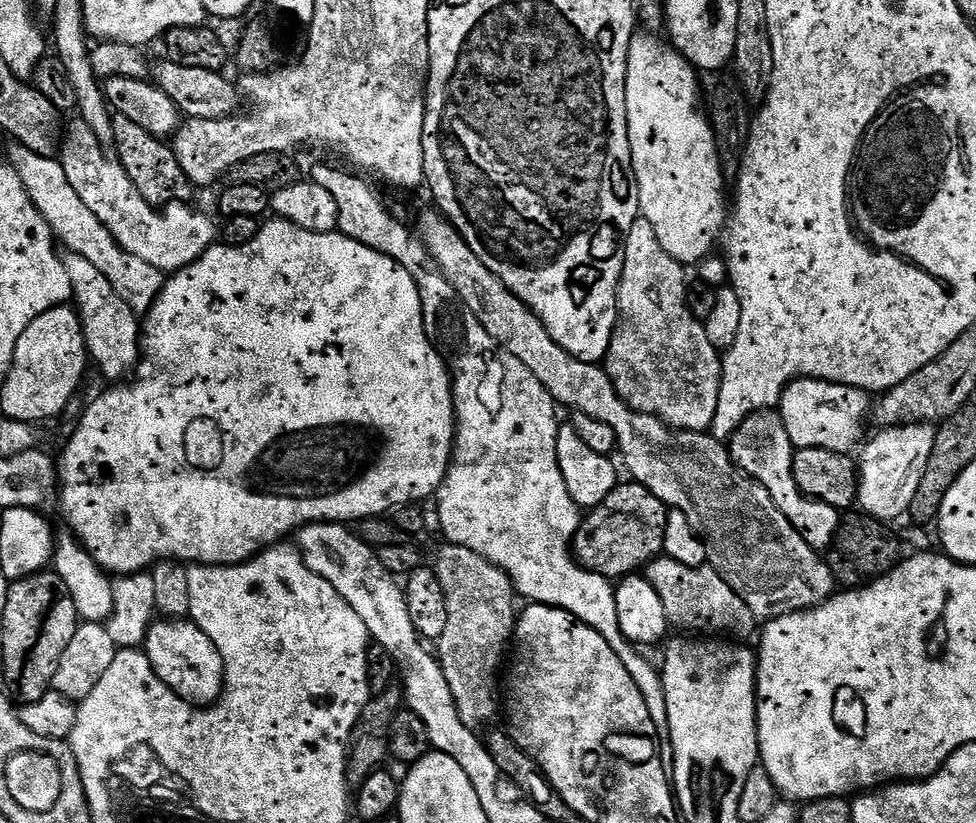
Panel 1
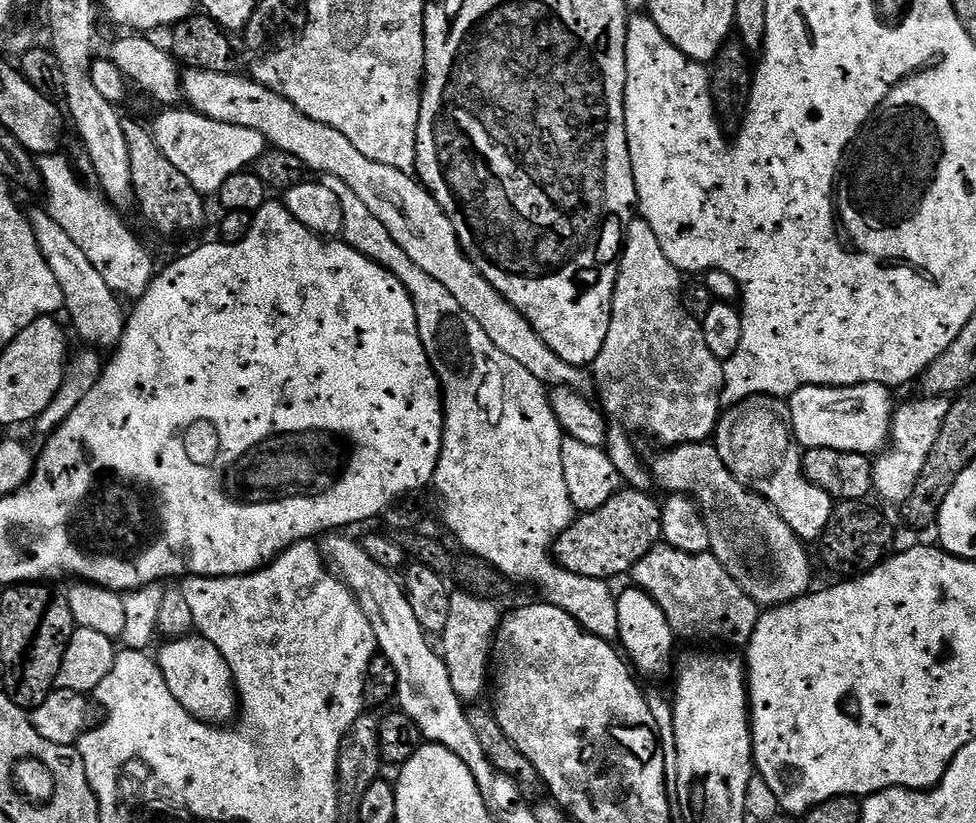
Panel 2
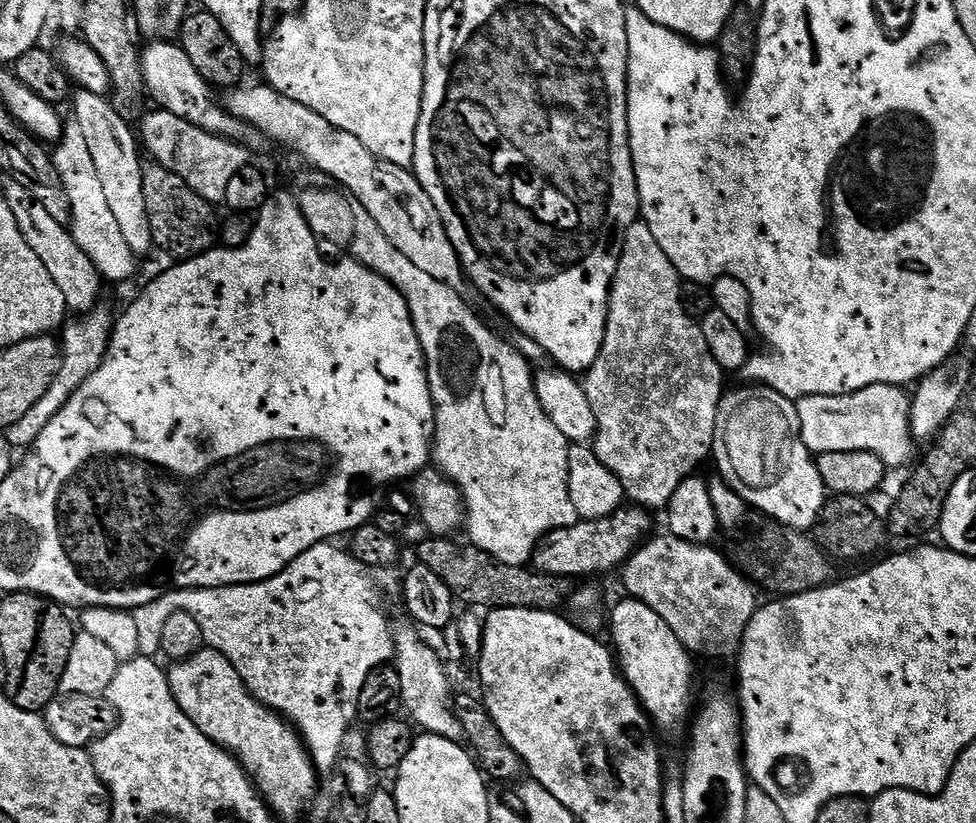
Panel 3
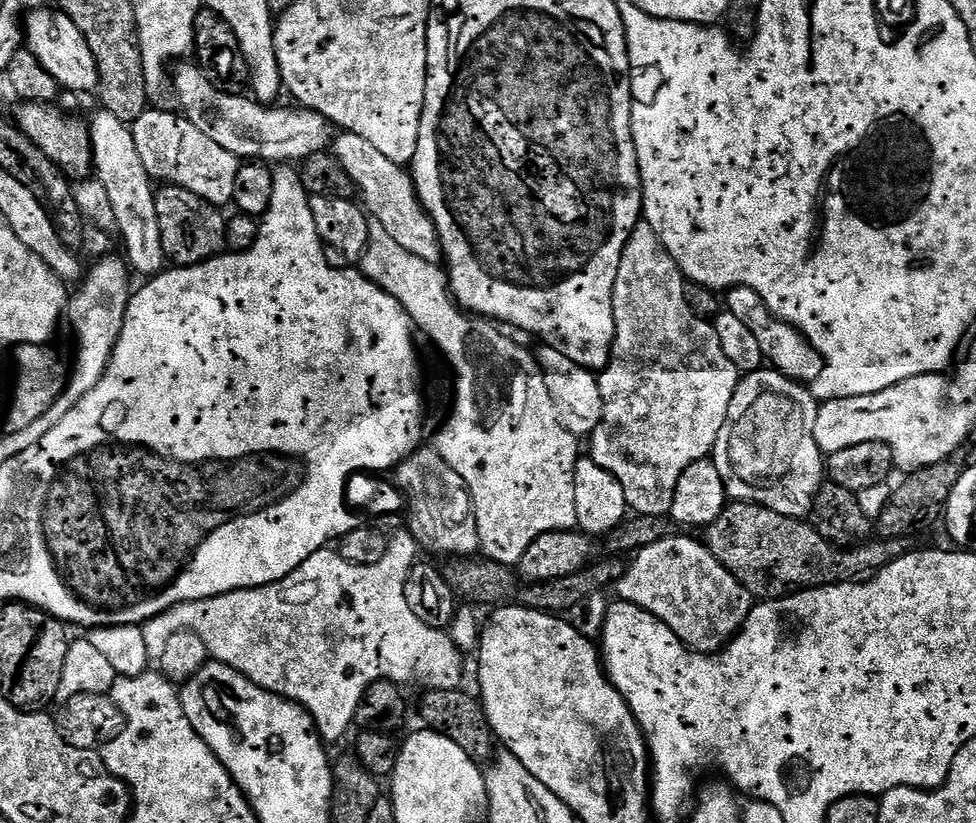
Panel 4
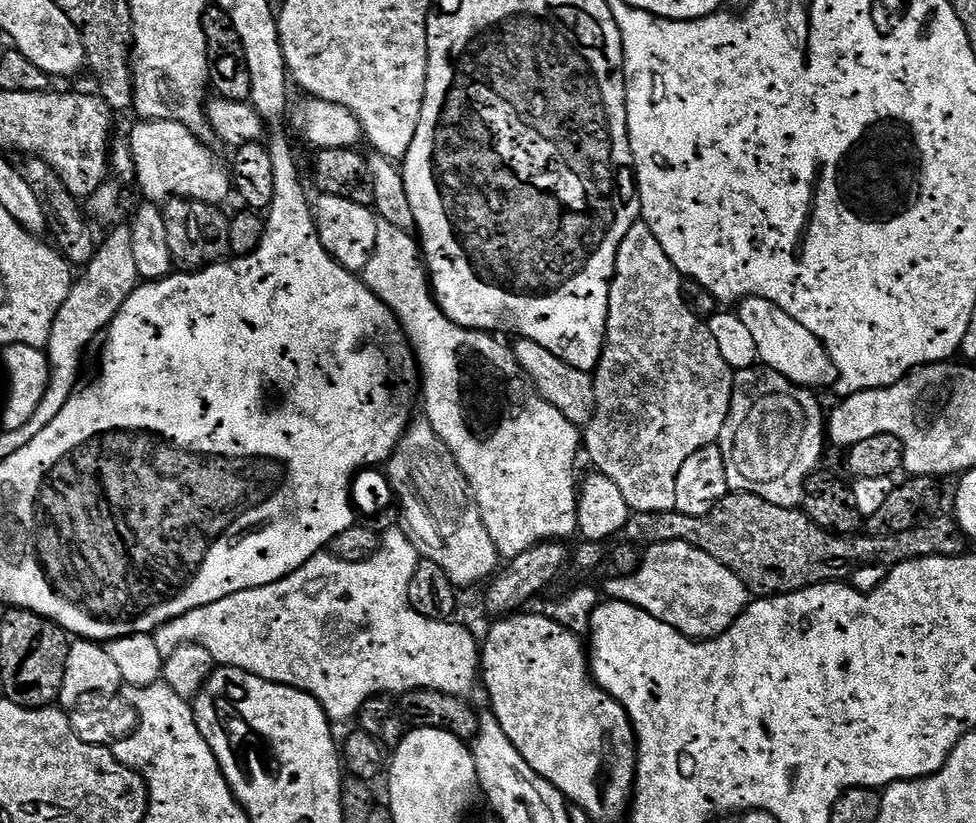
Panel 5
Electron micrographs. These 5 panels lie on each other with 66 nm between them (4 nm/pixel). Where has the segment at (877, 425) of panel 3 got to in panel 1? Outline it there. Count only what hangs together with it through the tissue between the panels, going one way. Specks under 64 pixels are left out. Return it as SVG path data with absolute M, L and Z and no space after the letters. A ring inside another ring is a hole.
M801 378L784 388L778 411L793 449L825 448L851 453L865 439L864 419L870 416L870 396L864 389L852 388L848 384Z

